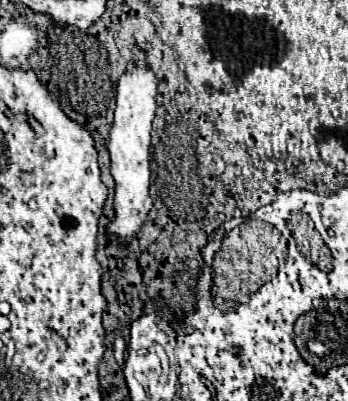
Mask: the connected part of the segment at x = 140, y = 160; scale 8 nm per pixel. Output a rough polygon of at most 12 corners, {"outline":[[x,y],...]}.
{"outline":[[132,63],[116,87],[108,139],[116,217],[130,241],[152,209],[150,133],[158,87]]}

